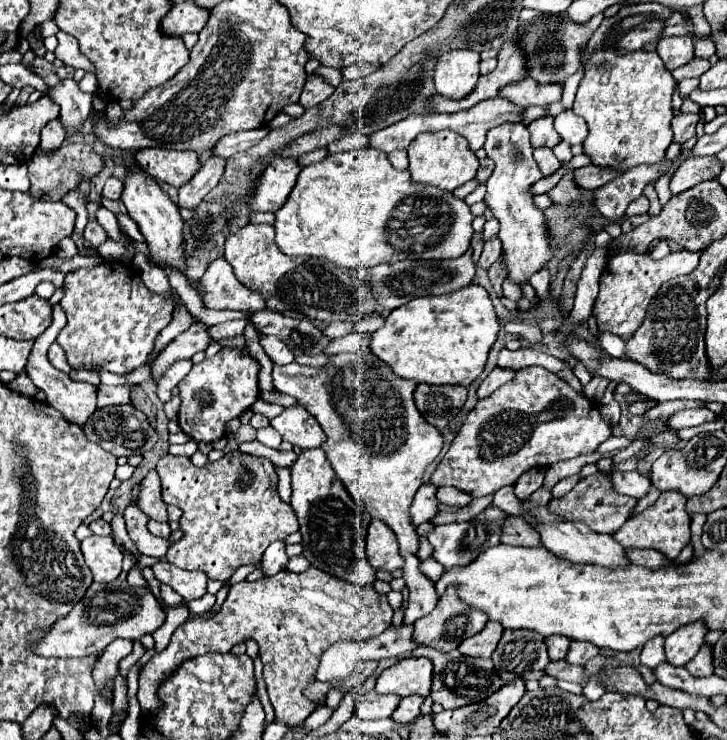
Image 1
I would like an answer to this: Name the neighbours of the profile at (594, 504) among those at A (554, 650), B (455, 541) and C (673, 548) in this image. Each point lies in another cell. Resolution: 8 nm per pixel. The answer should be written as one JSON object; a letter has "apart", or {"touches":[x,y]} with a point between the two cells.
{"A":"apart","B":"apart","C":{"touches":[622,525]}}

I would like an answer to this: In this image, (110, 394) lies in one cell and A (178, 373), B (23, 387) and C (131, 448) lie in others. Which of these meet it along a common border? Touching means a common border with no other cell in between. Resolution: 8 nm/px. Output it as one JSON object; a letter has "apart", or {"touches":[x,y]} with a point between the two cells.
{"A":"apart","B":"apart","C":{"touches":[114,404]}}

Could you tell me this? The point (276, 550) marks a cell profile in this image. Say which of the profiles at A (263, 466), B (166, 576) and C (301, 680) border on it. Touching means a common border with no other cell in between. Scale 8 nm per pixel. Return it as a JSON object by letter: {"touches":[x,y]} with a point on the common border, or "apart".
{"A":{"touches":[268,546]},"B":"apart","C":{"touches":[276,573]}}

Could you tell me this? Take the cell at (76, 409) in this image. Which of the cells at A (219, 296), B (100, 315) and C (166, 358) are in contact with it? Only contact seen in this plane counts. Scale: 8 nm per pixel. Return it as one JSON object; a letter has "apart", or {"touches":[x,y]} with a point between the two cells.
{"A":"apart","B":{"touches":[65,321]},"C":"apart"}

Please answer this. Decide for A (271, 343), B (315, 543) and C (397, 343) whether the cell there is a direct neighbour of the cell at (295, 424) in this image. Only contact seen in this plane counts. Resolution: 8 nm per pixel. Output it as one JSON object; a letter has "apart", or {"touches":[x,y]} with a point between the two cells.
{"A":"apart","B":{"touches":[309,448]},"C":"apart"}

